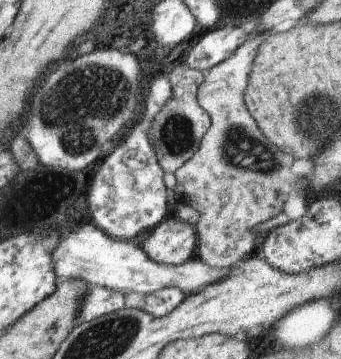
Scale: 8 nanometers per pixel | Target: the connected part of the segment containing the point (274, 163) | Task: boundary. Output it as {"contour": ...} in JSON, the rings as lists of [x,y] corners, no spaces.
{"contour":[[[266,33],[249,35],[227,59],[214,65],[199,85],[197,103],[207,111],[210,126],[191,159],[173,173],[176,202],[187,203],[201,214],[195,227],[195,255],[211,269],[229,269],[253,254],[259,233],[252,228],[281,213],[291,189],[301,190],[299,195],[306,203],[311,199],[307,179],[291,172],[295,159],[265,139],[243,103],[253,57],[263,43],[259,41],[261,35]]]}

